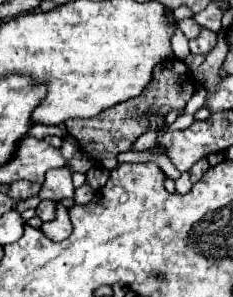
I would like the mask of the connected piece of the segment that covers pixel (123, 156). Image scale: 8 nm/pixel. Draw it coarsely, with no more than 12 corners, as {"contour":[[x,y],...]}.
{"contour":[[160,148],[127,151],[117,156],[121,163],[156,163],[167,177],[181,173]]}

